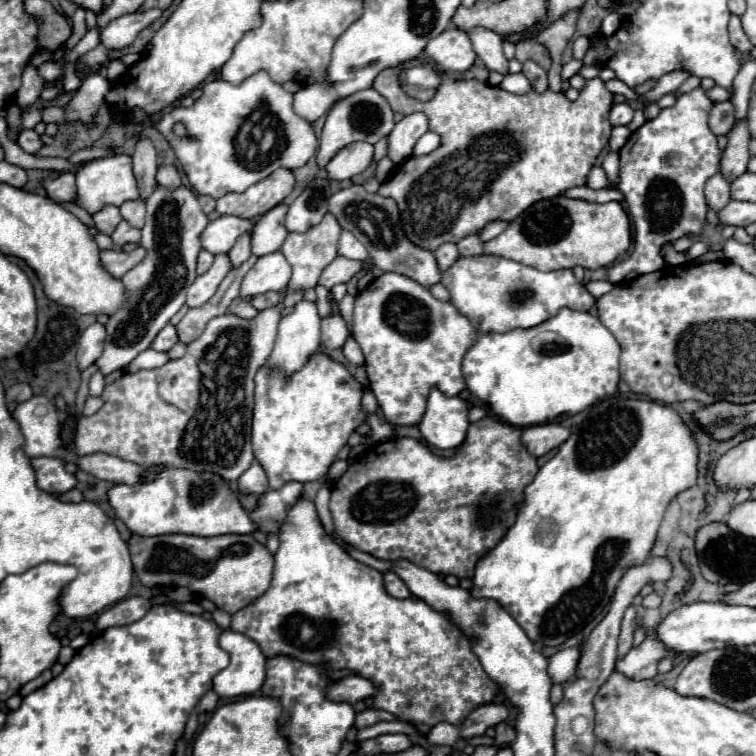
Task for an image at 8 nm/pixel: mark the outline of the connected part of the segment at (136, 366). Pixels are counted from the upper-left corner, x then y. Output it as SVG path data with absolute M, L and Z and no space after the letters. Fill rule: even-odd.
M147 349L143 353L139 353L127 367L125 367L125 373L137 373L137 371L143 371L143 369L157 369L157 367L163 367L167 363L167 353L159 353L159 351L153 351L153 349Z

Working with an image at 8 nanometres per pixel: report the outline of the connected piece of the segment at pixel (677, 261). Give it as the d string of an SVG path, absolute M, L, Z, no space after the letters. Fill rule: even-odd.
M673 245L663 247L663 257L665 257L665 261L667 261L669 265L681 265L681 263L685 263L685 255L683 255L683 253L677 253L677 251L673 249Z

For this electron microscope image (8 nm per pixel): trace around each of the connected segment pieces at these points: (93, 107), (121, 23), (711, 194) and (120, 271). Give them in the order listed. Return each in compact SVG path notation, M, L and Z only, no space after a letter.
M95 73L95 75L87 77L67 107L63 107L63 109L47 107L41 111L43 123L61 123L61 121L89 123L93 119L93 115L97 113L99 105L105 101L105 95L109 89L109 81L103 75Z
M151 9L145 13L129 13L113 19L107 27L101 29L99 39L107 49L123 49L135 41L139 31L149 27L155 19L159 19L161 11Z
M713 175L709 181L707 181L707 187L705 187L705 199L707 199L707 205L709 209L713 209L715 213L719 213L729 201L731 201L731 193L729 193L729 183L719 175Z
M137 247L131 253L105 249L105 251L99 251L99 257L105 271L109 271L115 279L121 279L131 267L135 267L135 263L139 263L139 259L143 259L143 247Z

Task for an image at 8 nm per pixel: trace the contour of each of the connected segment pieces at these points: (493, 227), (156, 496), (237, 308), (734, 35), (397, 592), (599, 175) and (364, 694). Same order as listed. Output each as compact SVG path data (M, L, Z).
M499 221L499 223L489 223L481 233L479 233L479 239L485 243L485 241L491 241L493 237L497 237L503 229L507 227L505 221Z
M163 469L161 477L151 483L133 485L133 487L115 485L107 495L109 495L109 505L115 509L115 515L125 523L125 527L133 535L155 537L155 535L189 533L189 535L201 535L201 537L217 537L217 535L243 535L243 533L253 533L257 529L249 513L243 511L237 495L229 489L229 483L225 483L217 475L195 475L195 471Z
M237 297L237 299L231 303L229 311L235 313L235 315L239 315L239 317L243 317L243 319L253 319L253 317L257 317L257 313L259 313L251 303L243 303L241 297Z
M731 15L731 21L729 21L729 37L731 37L731 45L741 51L741 53L749 53L753 49L751 41L747 39L747 35L743 33L741 29L741 19L739 15Z
M385 573L385 589L389 595L397 597L397 599L403 599L403 597L411 597L411 591L407 589L407 585L395 575L395 573Z
M599 165L591 167L591 171L589 171L589 175L587 175L587 187L591 187L591 189L609 187L609 181L607 181L607 175L605 175L603 167L599 167Z
M347 675L327 687L327 699L331 701L347 701L347 703L357 703L367 699L369 695L375 693L375 687L371 681L359 677L359 675Z

